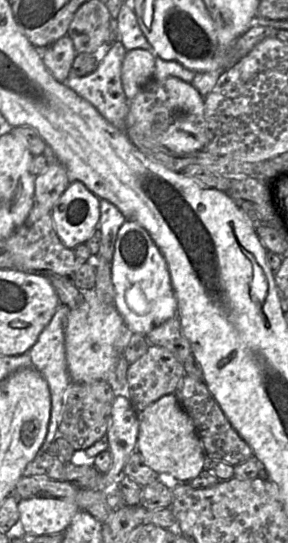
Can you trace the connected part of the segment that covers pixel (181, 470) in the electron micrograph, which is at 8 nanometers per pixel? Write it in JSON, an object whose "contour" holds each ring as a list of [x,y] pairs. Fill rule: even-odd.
{"contour":[[[175,394],[162,396],[140,413],[136,451],[145,463],[159,474],[160,481],[171,481],[169,483],[189,482],[208,464],[208,458],[193,421],[182,408]]]}

